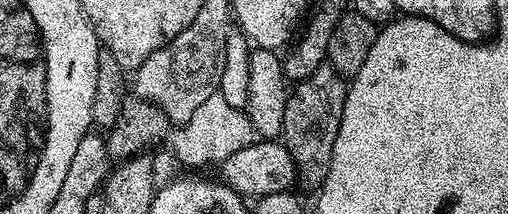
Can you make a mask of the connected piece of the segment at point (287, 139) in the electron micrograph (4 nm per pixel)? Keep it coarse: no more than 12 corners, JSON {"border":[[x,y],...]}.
{"border":[[325,62],[290,89],[281,142],[312,190],[348,87]]}

